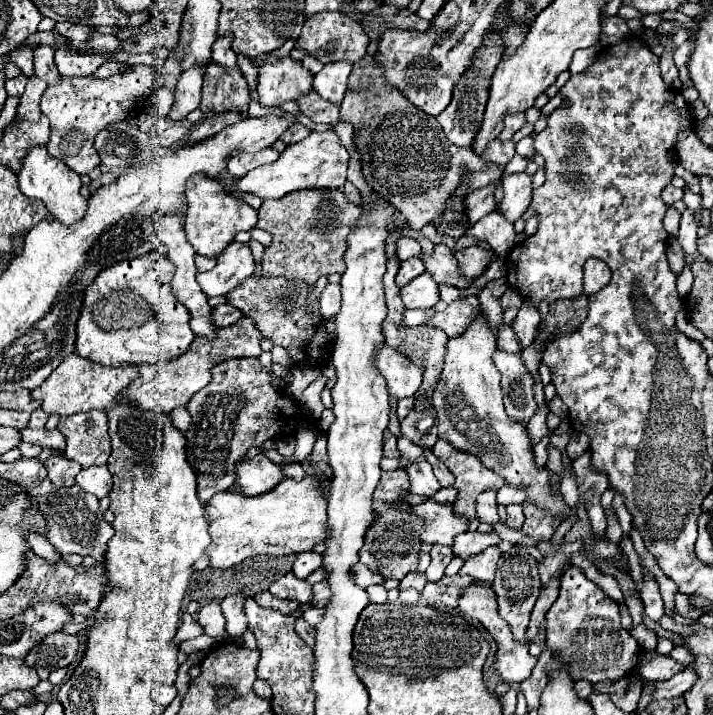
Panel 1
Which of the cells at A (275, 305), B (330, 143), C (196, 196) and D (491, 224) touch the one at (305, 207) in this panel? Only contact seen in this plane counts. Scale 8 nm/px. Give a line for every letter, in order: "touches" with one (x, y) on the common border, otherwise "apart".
A: touches (288, 279)
B: touches (302, 189)
C: touches (257, 218)
D: apart

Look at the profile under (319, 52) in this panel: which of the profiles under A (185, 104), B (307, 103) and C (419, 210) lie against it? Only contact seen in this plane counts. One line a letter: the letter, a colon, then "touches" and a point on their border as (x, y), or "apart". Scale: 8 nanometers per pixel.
A: apart
B: apart
C: touches (368, 42)

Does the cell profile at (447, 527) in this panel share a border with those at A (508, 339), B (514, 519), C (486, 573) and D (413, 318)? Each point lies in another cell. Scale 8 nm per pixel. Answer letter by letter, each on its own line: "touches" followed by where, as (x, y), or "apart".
A: apart
B: apart
C: apart
D: apart

